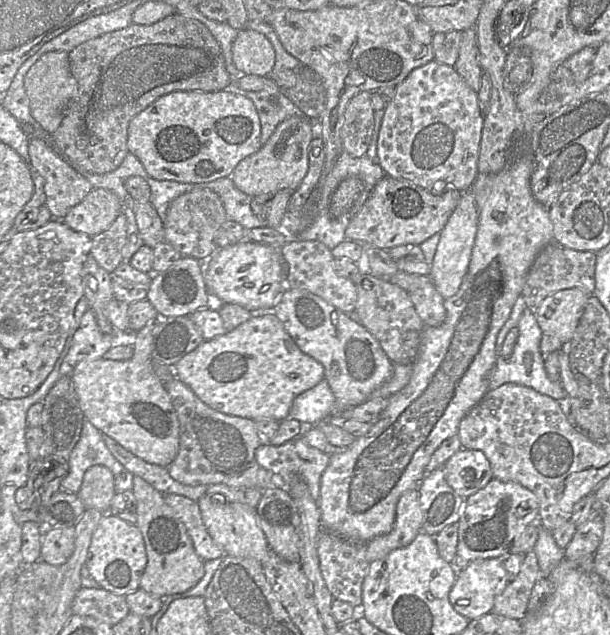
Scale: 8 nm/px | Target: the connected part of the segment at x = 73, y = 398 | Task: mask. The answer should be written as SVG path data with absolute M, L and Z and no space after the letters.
M70 376L58 379L43 400L42 429L44 442L36 459L32 459L26 486L32 491L33 503L27 512L27 520L41 523L42 509L49 499L61 490L61 482L69 469L69 457L80 439L85 416L79 406L78 397Z

